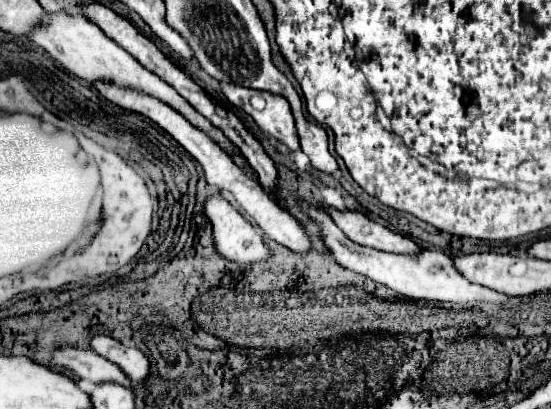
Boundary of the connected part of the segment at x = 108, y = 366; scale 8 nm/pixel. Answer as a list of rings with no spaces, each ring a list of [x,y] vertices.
[[[55,347],[51,353],[51,365],[69,369],[77,379],[85,379],[91,383],[115,381],[131,387],[131,381],[115,367],[111,361],[103,359],[91,349],[77,349],[77,347]]]

